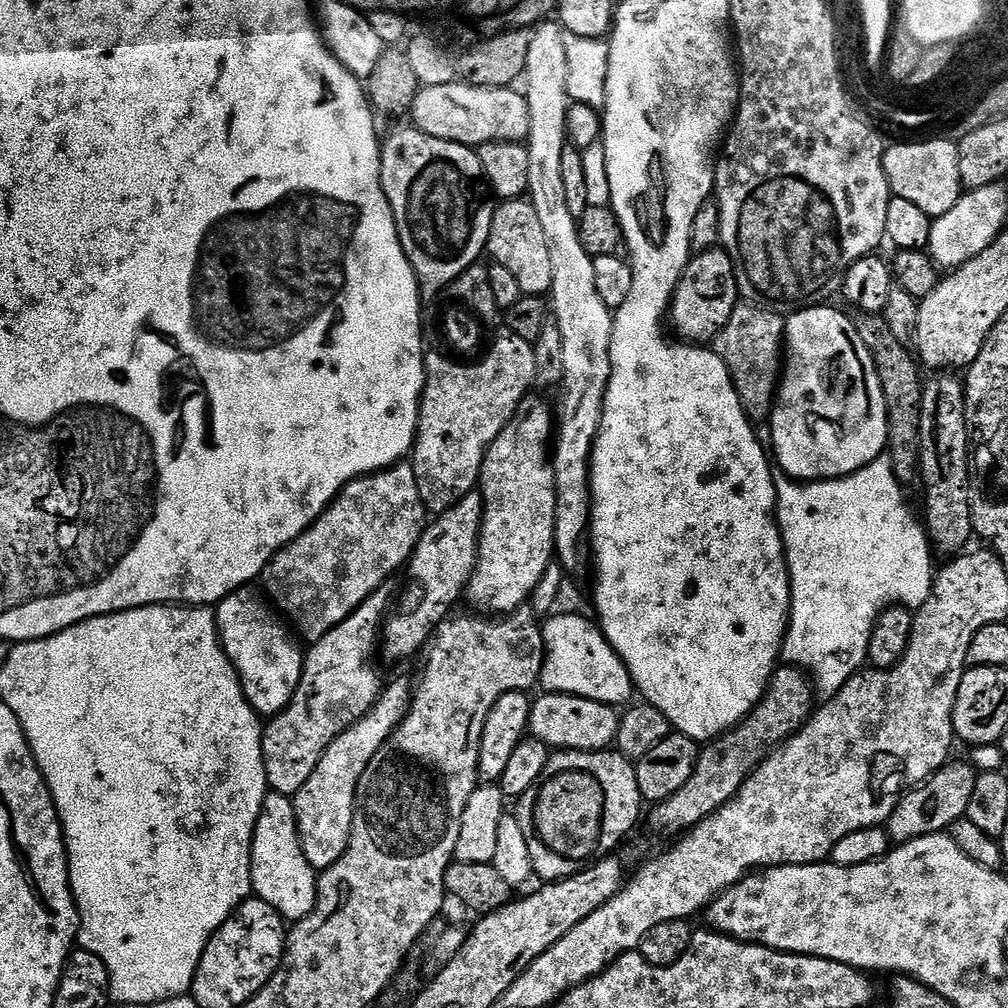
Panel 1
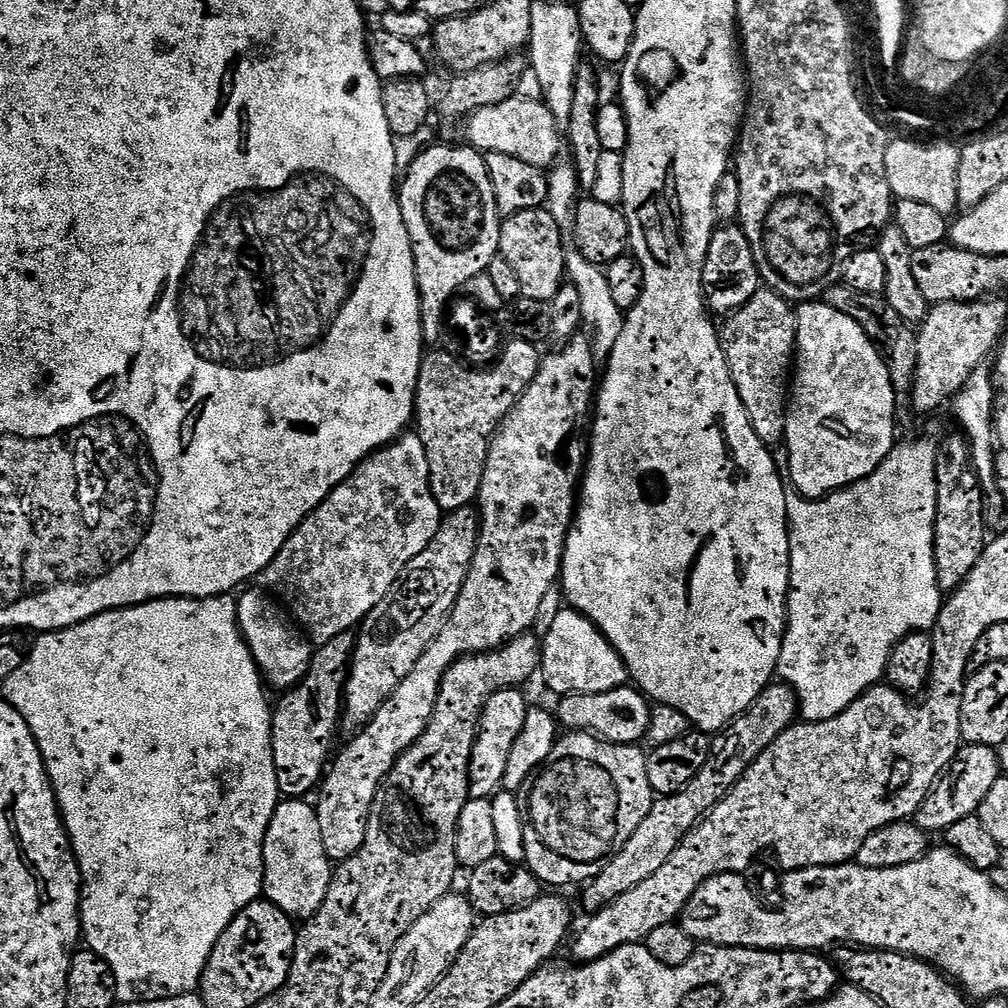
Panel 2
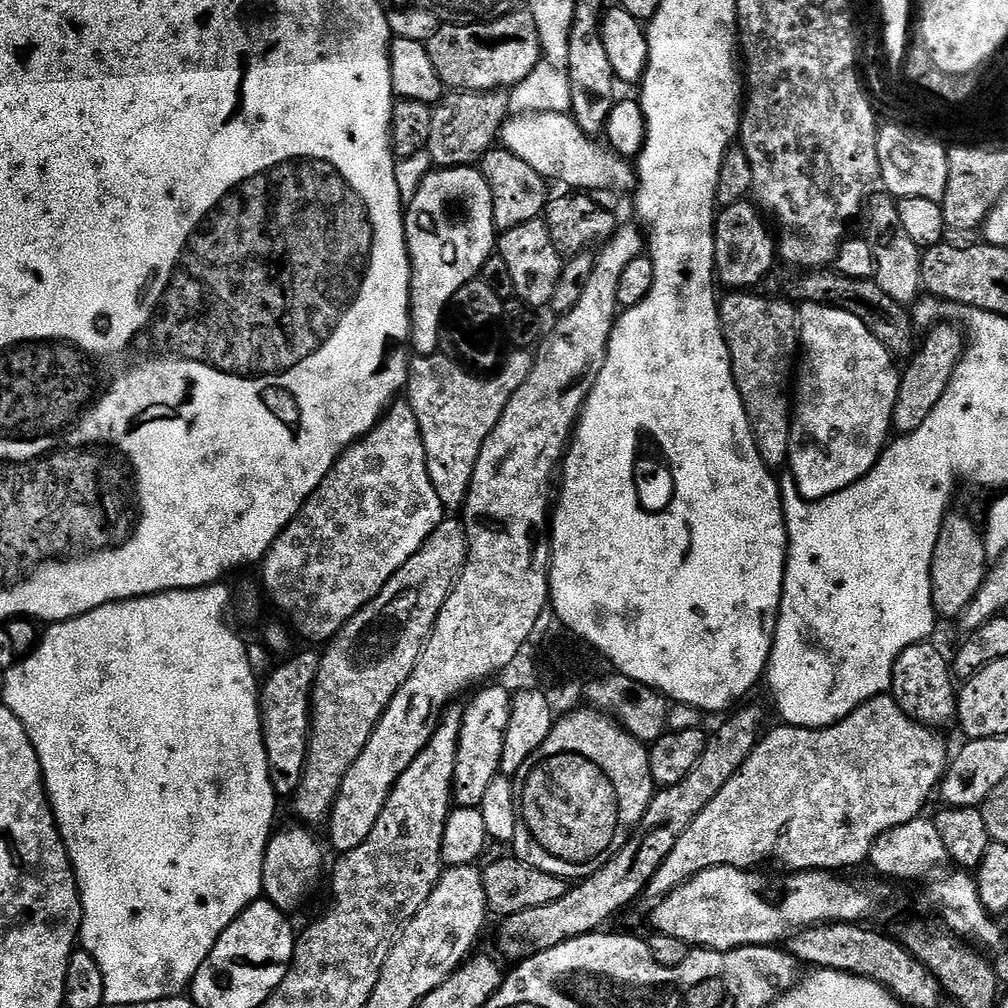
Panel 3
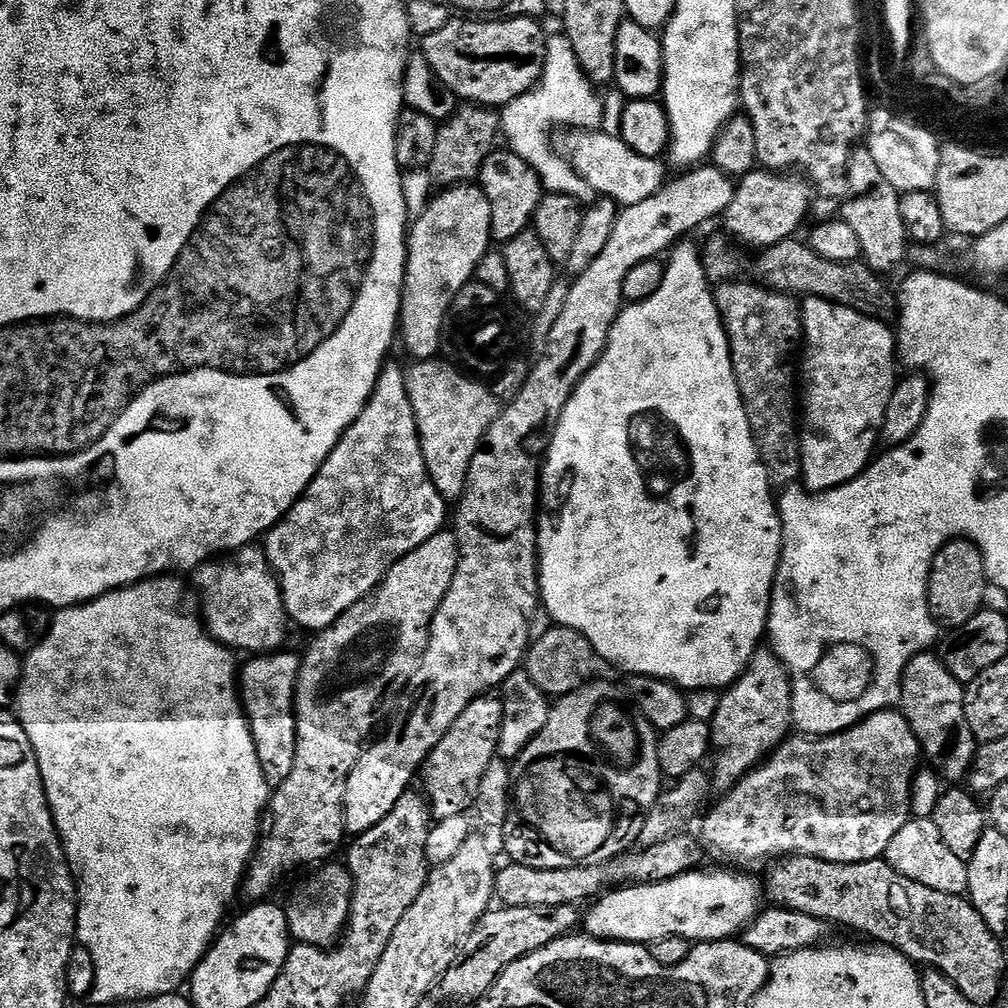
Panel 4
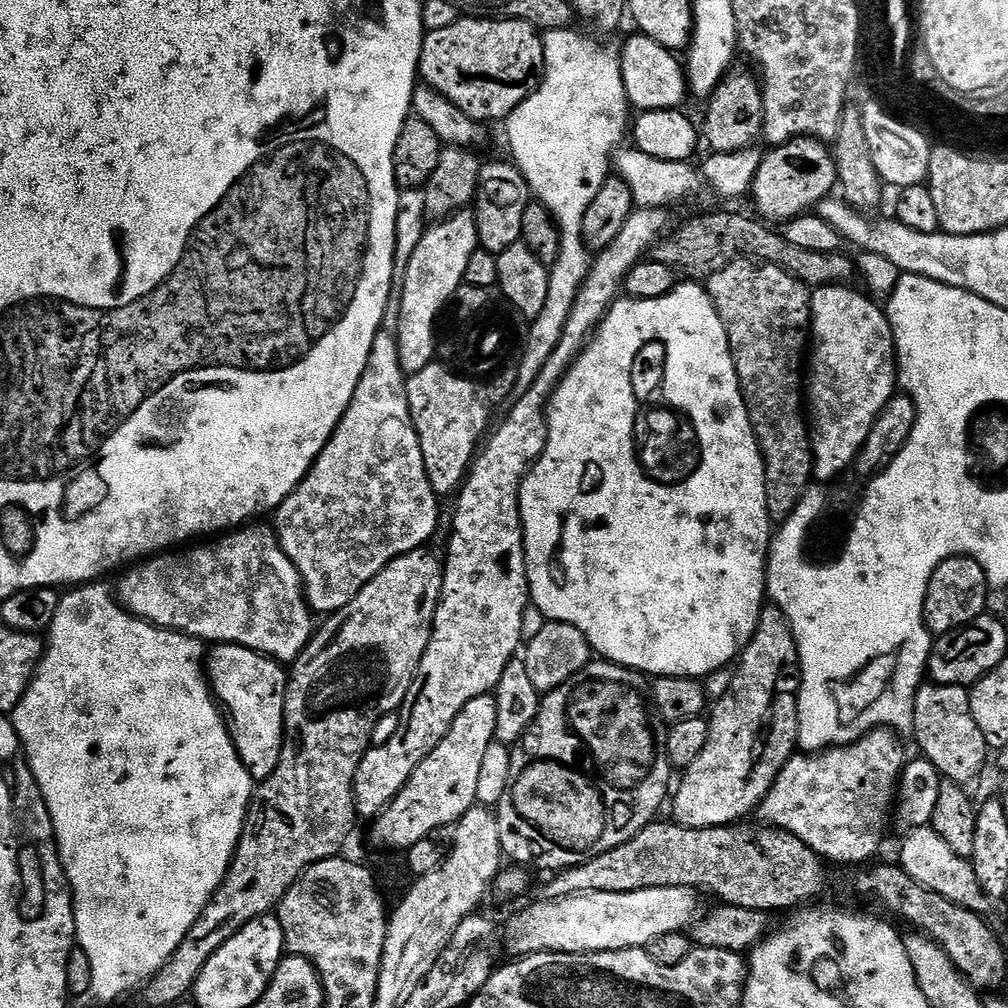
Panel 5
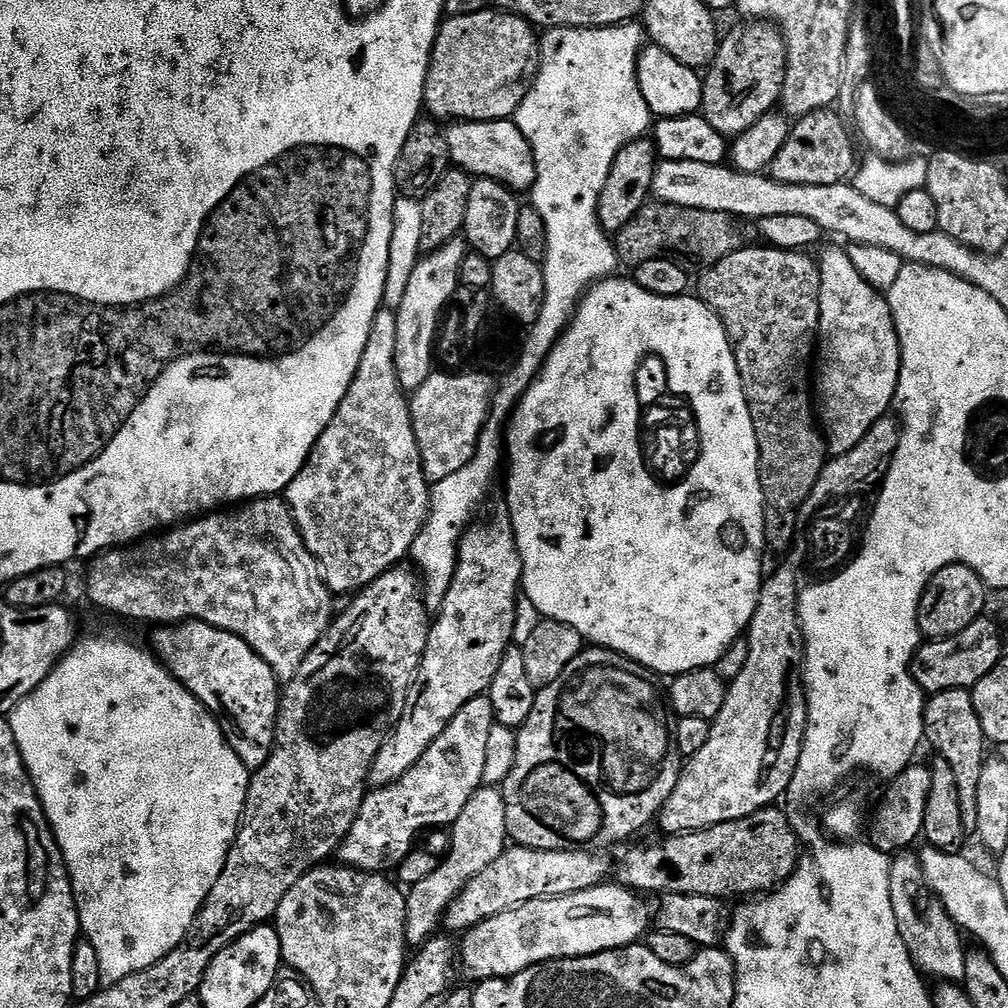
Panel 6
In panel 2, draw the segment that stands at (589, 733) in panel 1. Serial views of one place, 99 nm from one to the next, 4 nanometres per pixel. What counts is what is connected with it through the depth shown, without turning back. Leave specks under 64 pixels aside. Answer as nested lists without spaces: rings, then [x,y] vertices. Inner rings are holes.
[[[623,686],[606,690],[605,693],[561,695],[556,702],[554,715],[561,729],[590,732],[602,740],[610,741],[611,744],[639,745],[647,737],[653,705],[635,686]]]

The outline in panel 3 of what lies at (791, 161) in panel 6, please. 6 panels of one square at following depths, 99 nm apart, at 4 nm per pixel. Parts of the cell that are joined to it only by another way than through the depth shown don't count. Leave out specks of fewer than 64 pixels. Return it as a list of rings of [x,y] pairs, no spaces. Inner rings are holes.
[[[742,199],[736,204],[730,204],[719,209],[716,217],[716,241],[714,242],[714,258],[716,259],[716,280],[724,284],[728,290],[752,290],[756,283],[772,268],[772,263],[778,260],[778,240],[770,229],[764,225],[765,217],[755,203]]]

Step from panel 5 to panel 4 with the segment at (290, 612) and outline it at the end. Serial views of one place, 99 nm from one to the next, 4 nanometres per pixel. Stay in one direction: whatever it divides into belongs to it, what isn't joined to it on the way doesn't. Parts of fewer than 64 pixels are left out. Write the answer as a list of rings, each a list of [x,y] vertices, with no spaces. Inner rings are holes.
[[[249,546],[238,552],[225,555],[223,558],[209,559],[207,564],[195,569],[196,588],[200,591],[200,604],[204,607],[202,623],[219,644],[248,654],[271,654],[281,647],[280,644],[288,636],[290,621],[288,611],[284,608],[284,599],[280,593],[280,581],[276,579],[263,547]]]

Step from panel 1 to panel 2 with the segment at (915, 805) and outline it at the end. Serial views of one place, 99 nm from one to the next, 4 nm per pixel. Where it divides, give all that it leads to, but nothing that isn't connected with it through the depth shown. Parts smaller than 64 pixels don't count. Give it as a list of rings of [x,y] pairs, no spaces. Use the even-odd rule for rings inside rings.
[[[964,744],[952,759],[952,763],[945,768],[944,775],[926,794],[920,809],[916,811],[914,822],[923,832],[929,834],[947,833],[948,828],[954,826],[954,822],[979,813],[982,798],[986,798],[990,786],[994,786],[1001,774],[997,749],[985,744]]]

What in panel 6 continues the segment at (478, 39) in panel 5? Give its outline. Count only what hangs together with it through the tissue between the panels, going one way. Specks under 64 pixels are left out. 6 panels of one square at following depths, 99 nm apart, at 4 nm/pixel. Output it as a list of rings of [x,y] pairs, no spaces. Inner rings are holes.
[[[473,10],[445,19],[436,33],[424,78],[423,107],[437,121],[507,120],[515,117],[529,90],[530,74],[538,67],[537,33],[520,16],[491,11]]]

